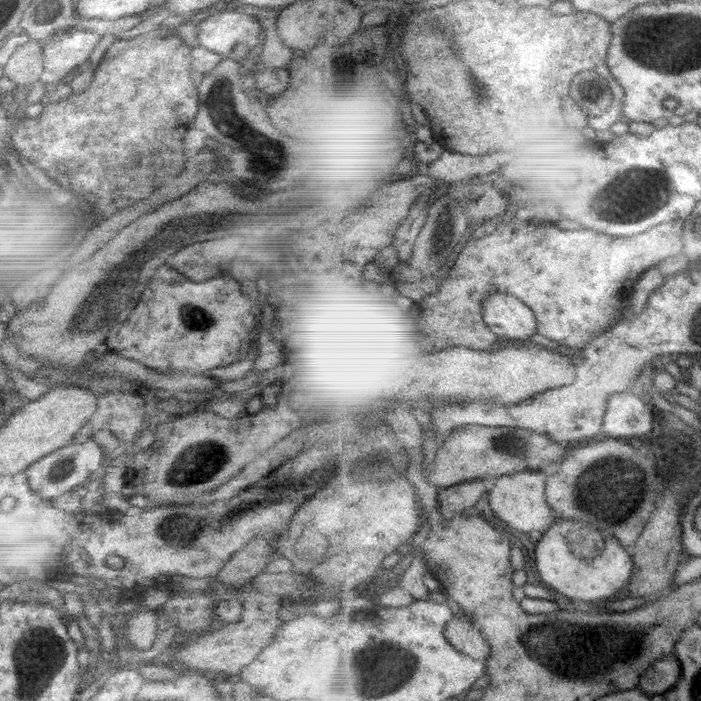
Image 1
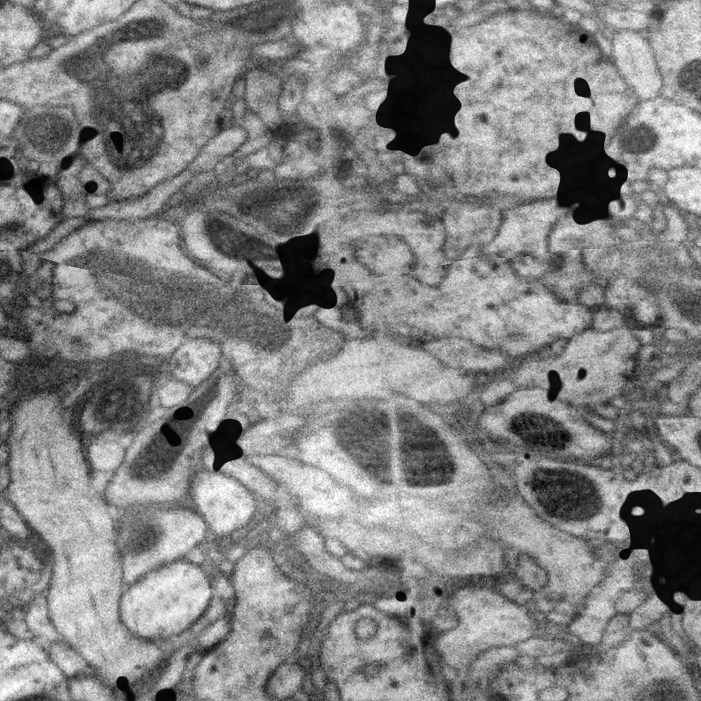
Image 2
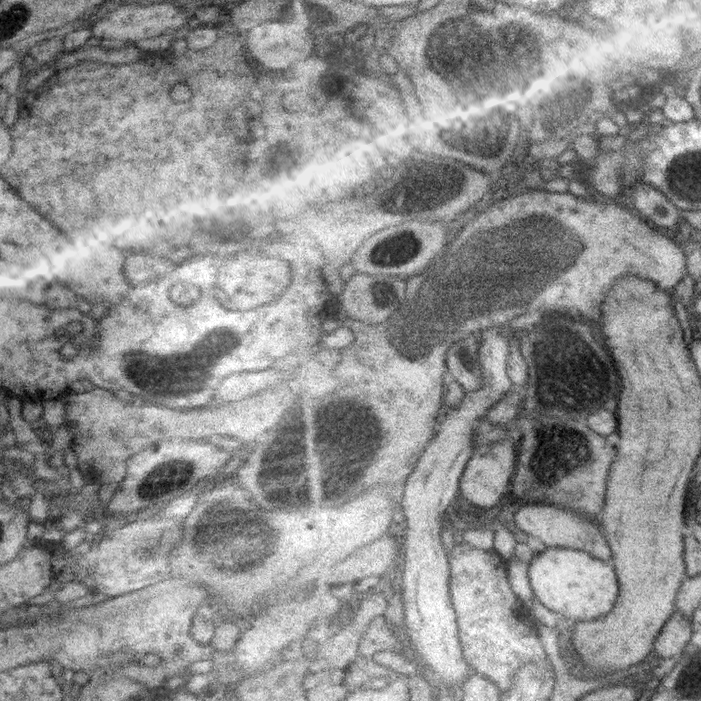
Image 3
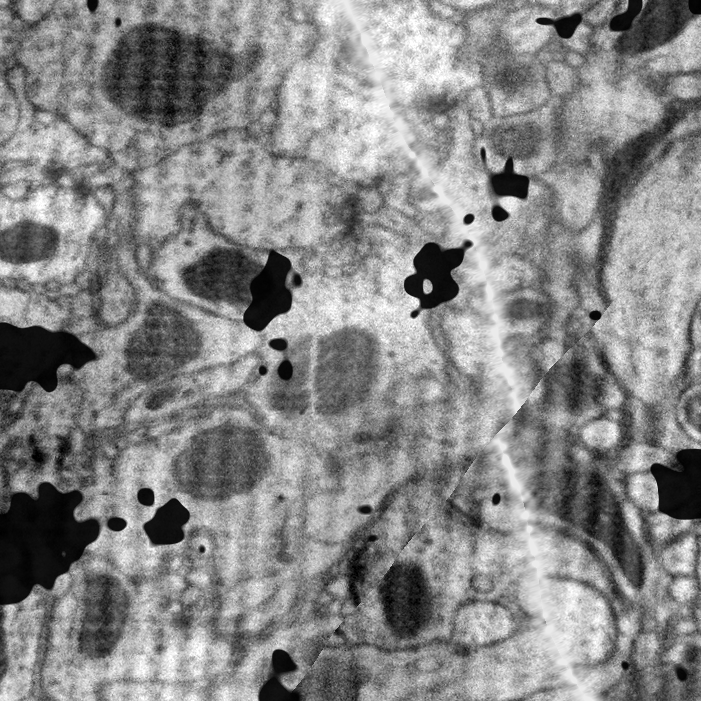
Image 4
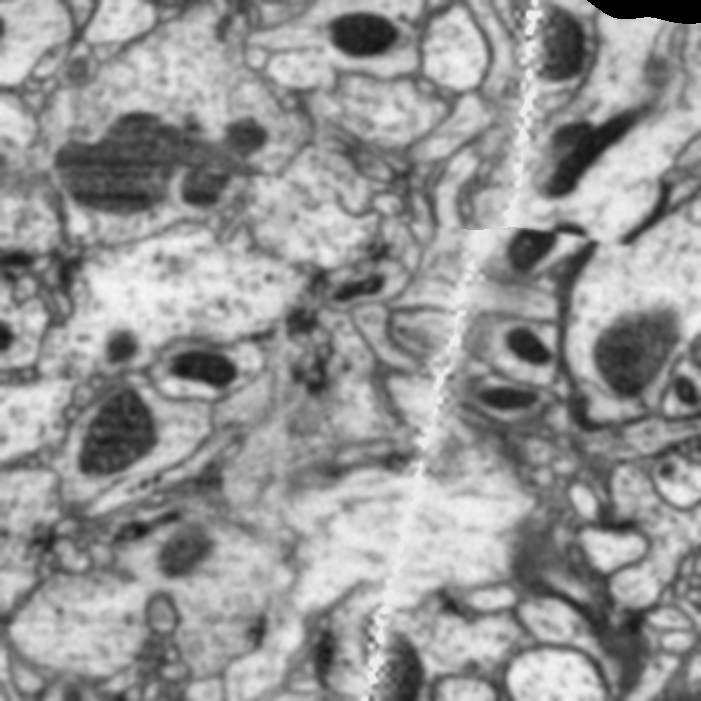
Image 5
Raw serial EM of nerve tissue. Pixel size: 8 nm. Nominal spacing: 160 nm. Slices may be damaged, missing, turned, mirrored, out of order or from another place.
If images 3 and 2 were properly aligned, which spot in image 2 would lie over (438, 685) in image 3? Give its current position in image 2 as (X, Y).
(312, 684)

